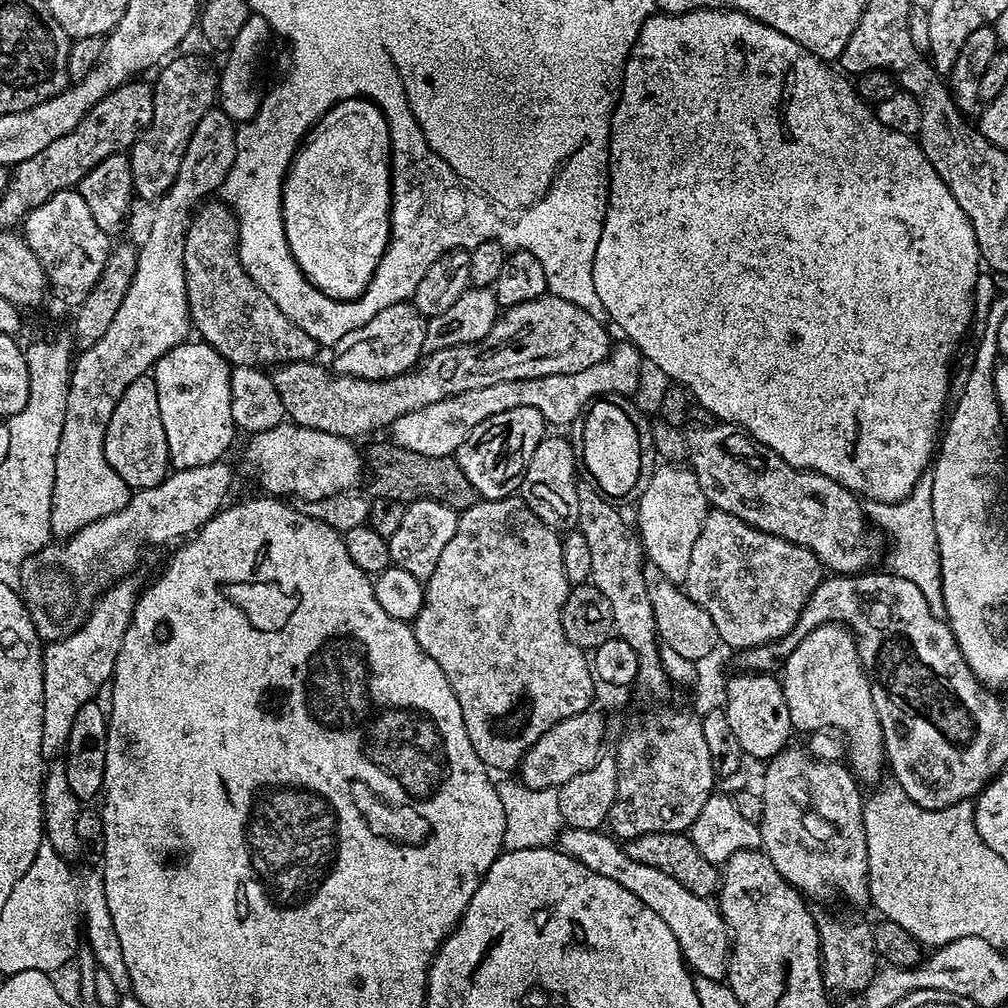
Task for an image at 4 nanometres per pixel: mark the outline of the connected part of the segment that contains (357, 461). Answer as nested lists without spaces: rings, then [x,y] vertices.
[[[285,422],[270,430],[253,432],[247,437],[244,456],[260,475],[265,493],[276,498],[297,496],[300,502],[321,500],[339,492],[351,492],[362,480],[362,452],[346,436],[326,434],[322,430]]]

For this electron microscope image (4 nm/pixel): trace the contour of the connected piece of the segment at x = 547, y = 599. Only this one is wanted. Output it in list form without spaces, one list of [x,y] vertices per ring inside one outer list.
[[[513,494],[501,500],[481,499],[474,506],[463,509],[459,513],[454,538],[446,542],[446,550],[442,550],[442,558],[438,558],[438,566],[434,566],[434,574],[424,585],[424,605],[419,614],[416,615],[414,623],[411,625],[413,634],[418,638],[418,646],[446,674],[450,686],[454,690],[454,698],[458,698],[458,706],[462,706],[462,722],[466,722],[466,734],[470,734],[470,746],[478,754],[478,758],[489,769],[512,768],[519,765],[520,760],[562,718],[570,718],[579,712],[589,711],[592,700],[592,684],[594,685],[594,673],[585,649],[579,648],[566,638],[562,630],[562,606],[566,602],[570,585],[563,572],[563,542],[561,533],[555,532],[542,518],[534,514],[526,506],[526,502],[520,499],[519,495]]]

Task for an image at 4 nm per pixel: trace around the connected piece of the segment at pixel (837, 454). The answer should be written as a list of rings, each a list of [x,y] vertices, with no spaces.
[[[696,8],[693,12],[649,16],[641,24],[638,38],[632,41],[632,49],[624,61],[624,81],[620,84],[616,109],[612,111],[611,134],[608,139],[608,209],[602,226],[602,238],[598,238],[598,250],[594,250],[594,290],[598,290],[598,298],[602,298],[602,306],[606,310],[608,320],[616,323],[628,335],[625,337],[636,345],[641,357],[647,363],[649,360],[658,371],[665,372],[669,381],[684,385],[691,399],[695,403],[697,400],[706,411],[713,412],[717,421],[739,426],[756,443],[765,444],[767,448],[774,450],[774,454],[778,454],[790,466],[809,468],[811,472],[822,474],[844,488],[849,488],[865,501],[892,503],[912,491],[913,486],[925,475],[933,459],[934,449],[938,444],[938,429],[949,403],[948,379],[952,376],[952,368],[948,363],[955,358],[956,347],[972,320],[972,295],[975,294],[976,283],[980,280],[982,261],[970,218],[962,210],[962,206],[958,206],[954,194],[950,194],[938,170],[930,166],[919,143],[898,130],[882,126],[875,111],[860,99],[855,87],[849,81],[847,84],[843,78],[845,79],[835,67],[829,66],[814,53],[798,46],[798,42],[786,38],[786,34],[778,34],[778,30],[758,22],[744,12],[733,12],[727,8]]]

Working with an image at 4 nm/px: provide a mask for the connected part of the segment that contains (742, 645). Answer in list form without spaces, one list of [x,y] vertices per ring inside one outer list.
[[[710,510],[694,542],[694,550],[690,550],[690,566],[686,570],[683,587],[688,596],[698,602],[706,614],[710,614],[714,630],[718,630],[720,635],[719,643],[743,650],[782,639],[798,622],[809,594],[820,585],[821,579],[822,565],[809,548],[758,530],[729,512]]]

